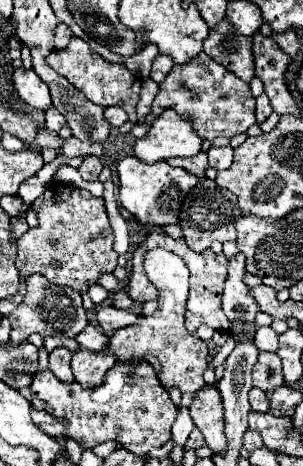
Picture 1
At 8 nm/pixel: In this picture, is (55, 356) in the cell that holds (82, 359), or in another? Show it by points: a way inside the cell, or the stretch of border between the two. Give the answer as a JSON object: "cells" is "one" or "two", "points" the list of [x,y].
{"cells":"two","points":[[73,352],[71,358],[71,368],[75,380]]}

